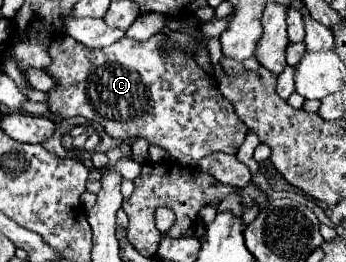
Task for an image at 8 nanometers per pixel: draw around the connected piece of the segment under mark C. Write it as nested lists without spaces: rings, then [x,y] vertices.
[[[153,35],[147,41],[133,41],[129,37],[123,37],[109,47],[87,49],[87,55],[83,55],[87,63],[79,63],[79,43],[67,45],[65,61],[65,39],[57,39],[57,43],[49,45],[49,57],[53,57],[53,63],[49,65],[47,75],[55,81],[55,85],[47,91],[49,111],[63,119],[75,115],[91,119],[103,125],[107,135],[113,139],[143,137],[151,145],[163,147],[177,163],[189,167],[195,167],[201,157],[207,157],[211,153],[235,155],[247,133],[245,123],[235,115],[233,105],[221,95],[221,91],[213,83],[213,77],[203,71],[197,61],[179,51],[173,51],[169,55],[159,53],[159,45],[163,43],[163,39],[163,35]]]

